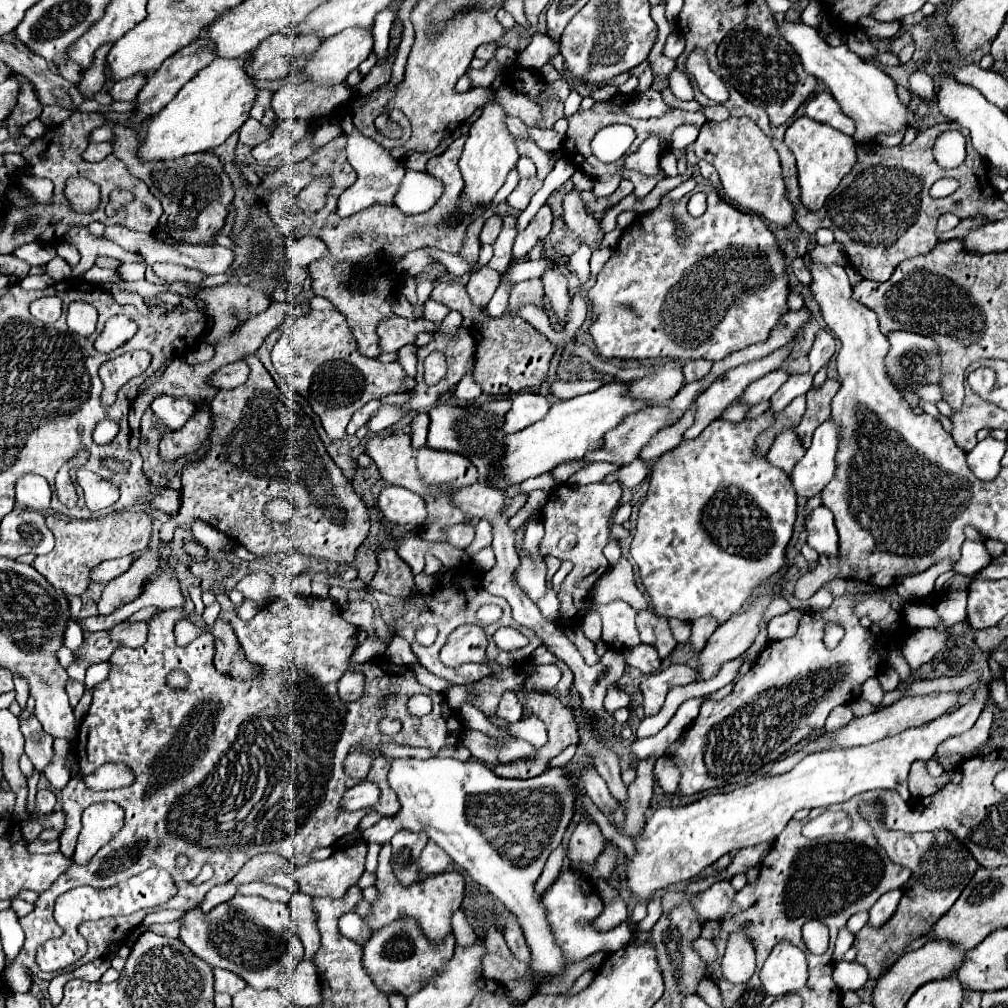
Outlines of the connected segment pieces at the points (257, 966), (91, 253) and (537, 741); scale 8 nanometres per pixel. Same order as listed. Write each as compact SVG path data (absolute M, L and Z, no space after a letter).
M234 895L230 901L216 905L210 913L194 907L178 921L180 941L196 957L204 959L212 967L240 975L256 989L278 989L290 983L294 963L304 957L302 941L298 939L294 921L290 919L290 907L280 901L268 901L258 895Z
M86 225L70 227L64 235L64 241L74 245L82 255L80 263L72 269L74 277L84 277L84 273L94 265L96 257L100 257L100 255L114 257L114 259L120 259L120 261L126 263L144 262L141 256L125 251L122 247L118 247L116 243L112 243L104 237L92 235Z
M524 717L520 723L514 723L514 725L508 725L504 727L508 733L512 733L514 737L518 739L524 739L528 743L532 743L534 749L542 749L548 741L546 737L546 727L544 723L538 719L538 717Z

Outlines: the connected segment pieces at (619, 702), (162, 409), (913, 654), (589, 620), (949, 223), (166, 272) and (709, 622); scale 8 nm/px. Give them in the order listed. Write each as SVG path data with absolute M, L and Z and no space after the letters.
M612 685L612 687L608 689L606 699L604 699L604 709L606 709L606 713L608 713L608 715L614 715L614 711L618 711L618 709L622 709L622 707L626 707L626 705L628 705L628 695L626 695L626 691L620 689L618 685Z
M158 395L152 403L150 403L150 409L156 413L158 417L158 425L162 429L170 429L170 431L176 431L180 429L188 419L190 415L194 413L194 403L190 403L188 399L176 399L176 397L170 397L170 395Z
M918 629L906 637L902 653L904 659L908 661L912 678L918 667L932 661L934 655L946 647L948 639L950 639L950 631L934 631L934 629Z
M594 611L590 615L586 615L586 619L582 619L582 631L590 641L600 641L600 623L598 623L598 615L594 615Z
M946 213L946 215L942 215L942 217L938 219L936 233L938 233L938 235L942 235L942 233L946 233L946 231L952 231L952 229L954 229L958 223L960 223L960 219L958 219L956 215L950 215L950 213Z
M156 262L151 266L156 275L164 275L170 283L172 281L188 281L188 283L200 283L200 279L204 277L204 273L194 271L194 269L186 269L173 263Z
M702 617L702 619L696 619L694 623L690 623L692 627L692 635L690 635L690 643L694 647L694 651L702 651L706 641L710 639L712 631L718 627L718 623L710 617Z

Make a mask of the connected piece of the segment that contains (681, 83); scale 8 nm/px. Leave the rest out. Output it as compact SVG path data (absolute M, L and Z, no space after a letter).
M676 69L670 73L670 91L682 101L692 101L694 99L694 91L692 91L692 85L690 85L686 73L680 73Z

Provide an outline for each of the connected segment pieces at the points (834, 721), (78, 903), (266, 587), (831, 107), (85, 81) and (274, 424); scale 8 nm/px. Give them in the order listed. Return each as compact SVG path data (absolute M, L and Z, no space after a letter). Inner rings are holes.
M838 705L838 707L834 707L830 711L824 729L826 731L834 731L834 727L840 727L842 723L850 723L850 719L854 719L854 715L850 711L850 705Z
M149 868L138 875L132 875L130 879L108 887L106 891L98 891L96 887L82 885L66 891L56 899L56 921L64 931L76 931L80 923L94 921L102 917L114 917L114 915L130 915L134 911L146 909L146 907L158 907L166 903L170 897L176 894L176 886L171 875L164 869Z
M265 572L246 575L235 586L244 599L255 601L261 606L267 603L272 587L272 577Z
M828 91L814 95L806 103L806 117L814 119L818 123L826 123L826 125L830 125L830 127L834 127L846 135L854 135L854 121L850 117L842 115L838 101Z
M102 45L98 51L96 51L96 57L94 57L94 65L84 73L82 81L78 83L78 91L82 95L94 95L98 93L104 83L106 83L106 77L104 77L104 63L106 63L106 55L110 51L112 45Z
M254 353L242 361L250 367L248 381L230 391L218 391L210 401L210 445L200 459L188 461L182 469L182 505L176 521L190 525L194 519L204 519L260 555L298 551L350 563L370 529L366 505L326 453L312 419L296 415L296 403L282 395ZM276 497L288 499L296 509L298 517L294 515L288 525L276 525L262 515L264 503Z

